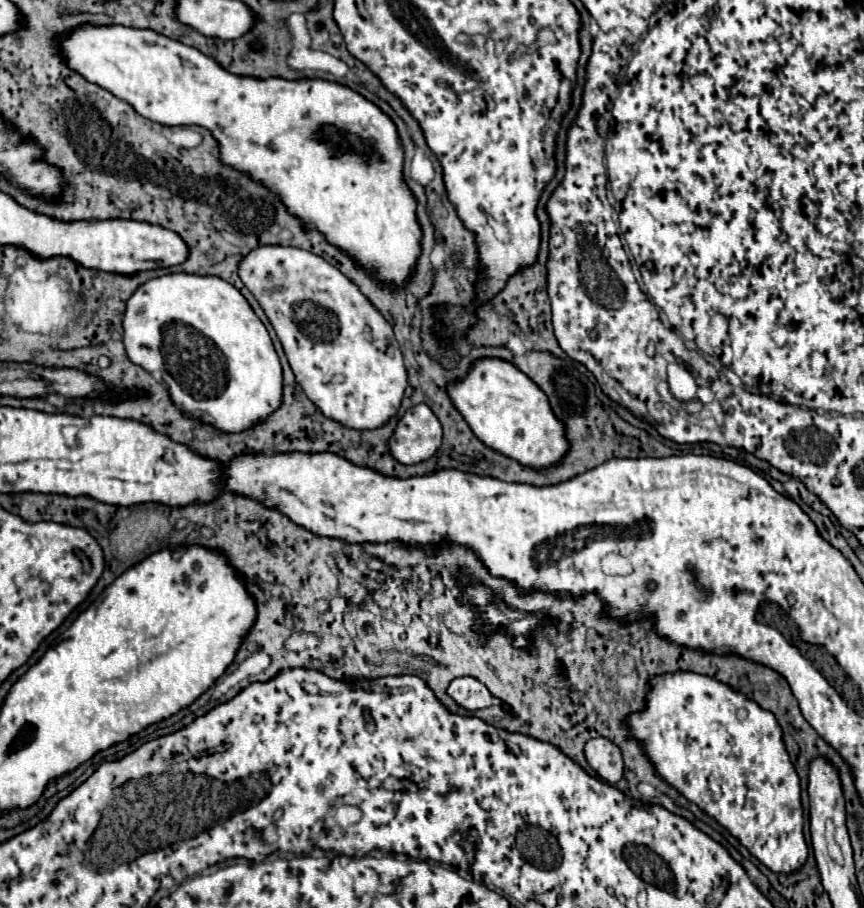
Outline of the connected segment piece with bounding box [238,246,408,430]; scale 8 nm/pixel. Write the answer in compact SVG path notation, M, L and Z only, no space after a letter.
M264 246L252 250L240 262L238 272L244 286L254 294L272 322L296 382L326 418L332 418L354 430L376 430L398 412L408 378L392 326L338 268L328 264L324 258L300 248Z

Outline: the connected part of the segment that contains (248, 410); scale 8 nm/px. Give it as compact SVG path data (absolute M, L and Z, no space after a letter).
M168 274L142 284L128 300L124 314L128 358L146 372L160 372L174 406L188 418L216 426L224 434L246 432L268 420L282 404L282 366L266 326L246 298L216 276Z

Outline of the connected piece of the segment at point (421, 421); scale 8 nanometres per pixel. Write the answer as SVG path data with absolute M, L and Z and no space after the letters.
M426 404L410 408L390 440L392 456L402 464L418 464L434 456L442 444L440 420Z

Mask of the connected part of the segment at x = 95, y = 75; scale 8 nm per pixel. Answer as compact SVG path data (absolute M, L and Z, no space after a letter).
M80 26L62 42L62 50L64 50L64 56L66 56L70 68L76 68L76 72L80 72L88 82L100 84L102 88L110 90L114 96L132 104L140 116L144 116L152 122L158 122L162 126L202 126L202 128L206 128L214 136L214 140L218 142L222 164L226 164L238 172L248 174L252 180L260 182L270 192L274 192L282 200L282 204L286 206L288 214L296 216L302 224L314 224L316 230L328 240L328 244L336 246L340 252L350 256L378 284L392 288L392 286L406 286L412 280L412 274L414 274L414 270L418 266L418 258L420 258L422 228L416 220L418 202L404 180L404 148L402 148L402 142L400 142L400 136L398 136L398 130L396 130L396 124L392 122L392 118L388 114L384 114L374 102L366 100L362 94L354 92L348 86L342 86L338 82L328 82L328 80L320 80L320 78L284 80L284 78L272 76L272 78L262 80L262 78L232 74L226 68L222 68L216 60L202 54L200 50L196 50L192 46L184 46L178 40L160 36L158 32L152 32L152 30L136 30L136 28L124 28L124 26Z

